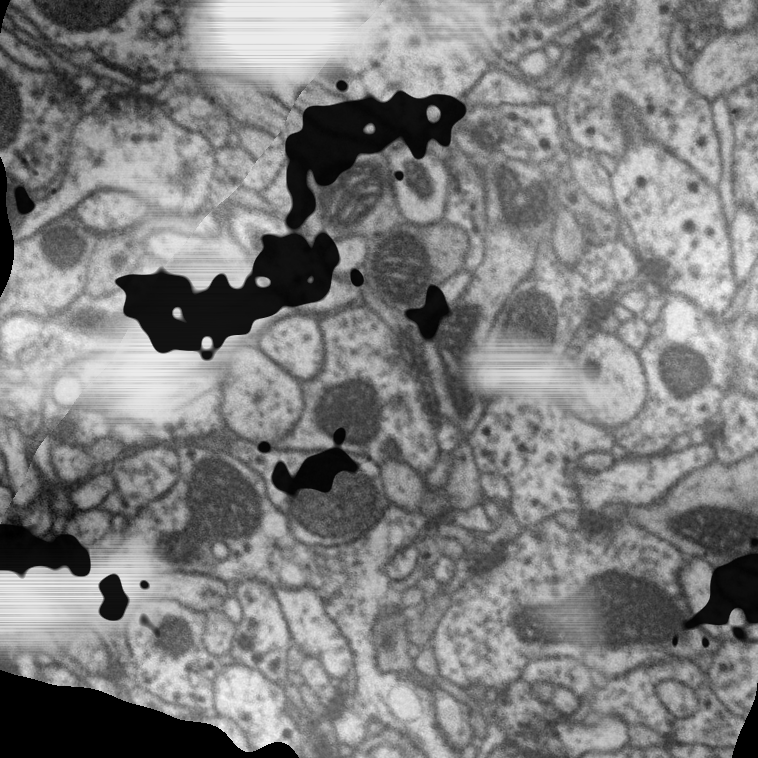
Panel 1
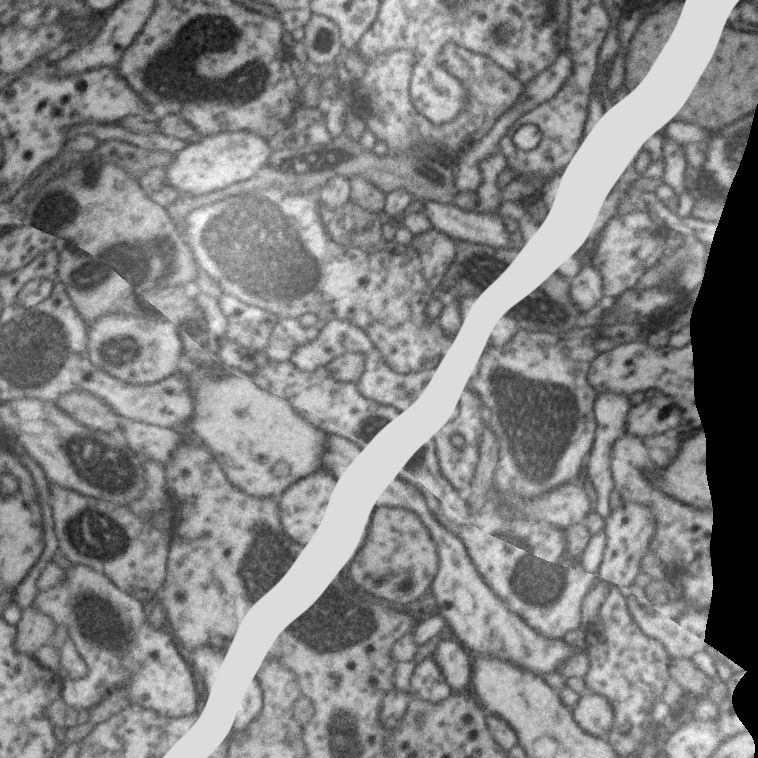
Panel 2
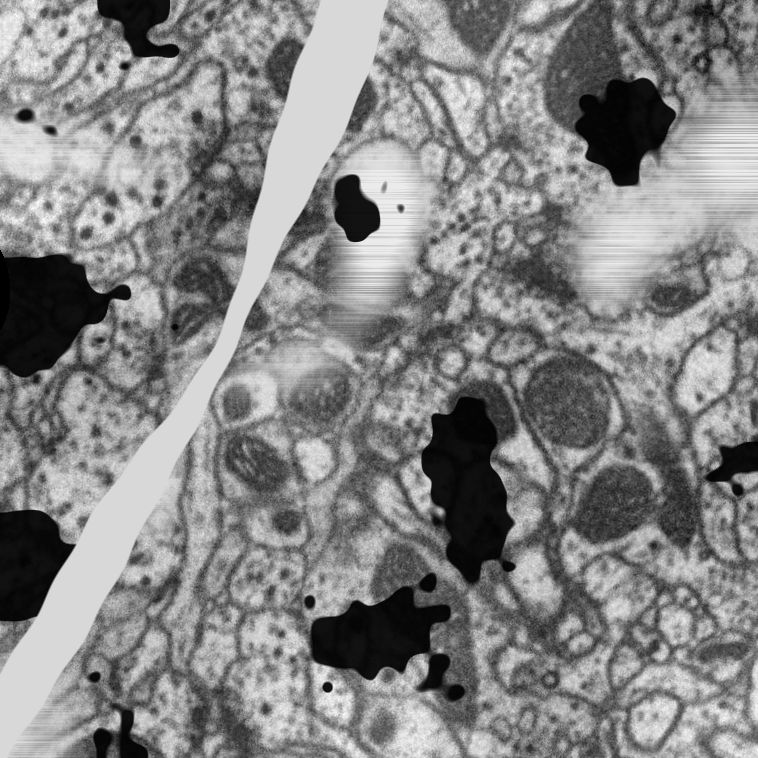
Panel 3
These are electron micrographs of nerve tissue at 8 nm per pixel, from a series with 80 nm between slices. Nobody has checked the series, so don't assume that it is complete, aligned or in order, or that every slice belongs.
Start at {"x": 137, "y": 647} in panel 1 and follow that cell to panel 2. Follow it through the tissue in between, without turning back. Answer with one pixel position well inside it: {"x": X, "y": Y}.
{"x": 628, "y": 532}

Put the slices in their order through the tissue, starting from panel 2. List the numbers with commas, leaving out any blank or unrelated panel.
2, 3, 1

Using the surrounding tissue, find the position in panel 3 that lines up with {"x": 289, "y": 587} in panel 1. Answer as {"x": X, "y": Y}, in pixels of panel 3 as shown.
{"x": 672, "y": 415}

